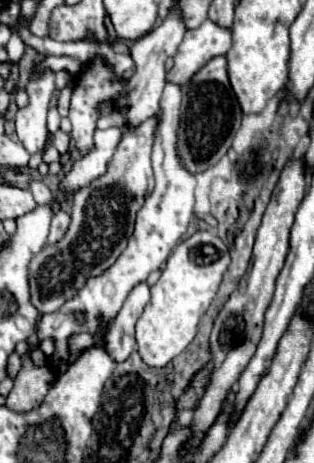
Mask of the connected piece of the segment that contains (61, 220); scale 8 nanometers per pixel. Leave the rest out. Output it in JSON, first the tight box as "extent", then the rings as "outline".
{"extent":[47,210,69,244],"outline":[[[59,210],[57,216],[51,220],[51,232],[49,232],[49,240],[47,240],[47,242],[49,242],[49,244],[59,242],[59,240],[65,236],[67,228],[69,228],[69,216],[67,216],[63,210]]]}

